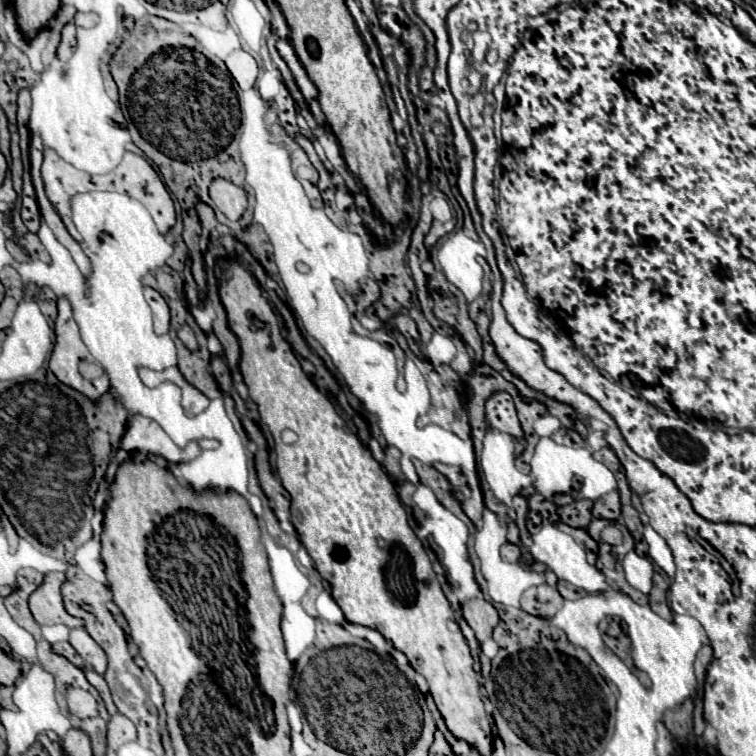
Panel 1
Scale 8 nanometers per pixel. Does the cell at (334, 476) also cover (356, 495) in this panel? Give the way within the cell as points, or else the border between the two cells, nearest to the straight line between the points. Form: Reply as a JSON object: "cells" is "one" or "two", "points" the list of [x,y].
{"cells":"one","points":[[349,486]]}

